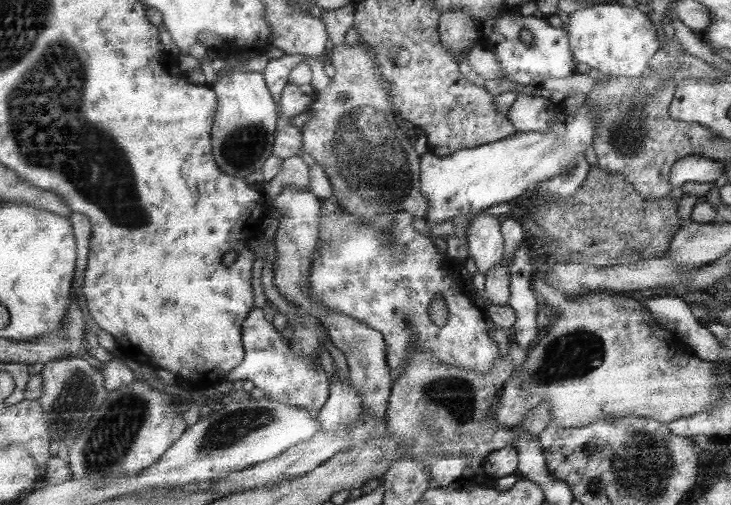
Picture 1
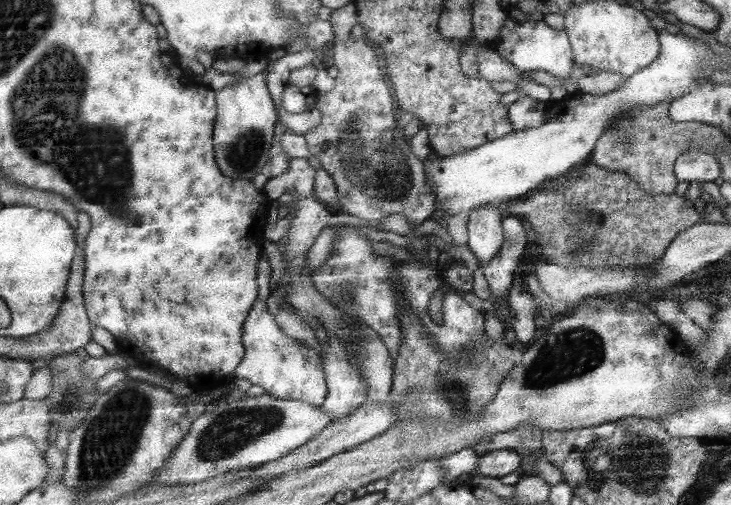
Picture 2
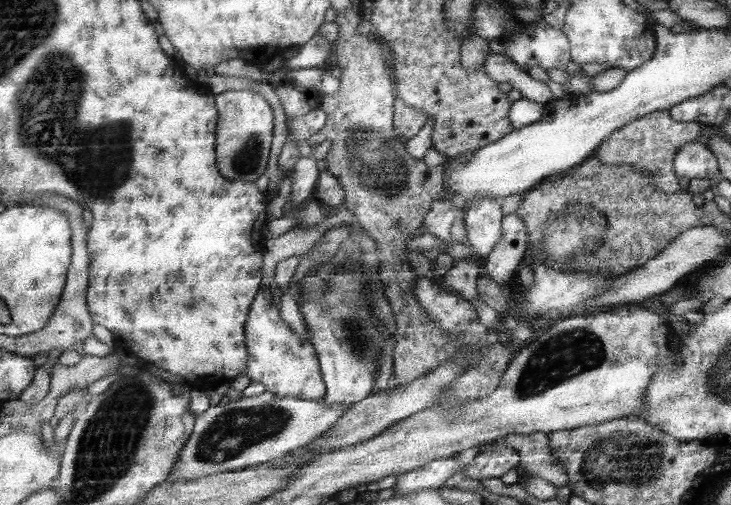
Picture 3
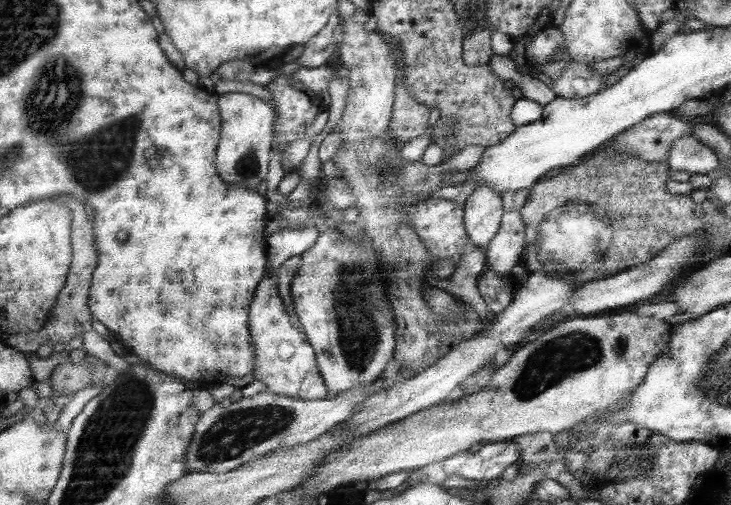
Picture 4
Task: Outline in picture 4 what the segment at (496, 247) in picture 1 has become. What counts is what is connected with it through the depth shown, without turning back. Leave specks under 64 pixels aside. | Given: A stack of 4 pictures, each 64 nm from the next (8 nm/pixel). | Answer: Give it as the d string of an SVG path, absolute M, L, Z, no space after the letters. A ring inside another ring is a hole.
M477 186L463 198L465 224L475 248L487 248L493 244L495 236L501 232L505 216L505 198L491 186Z

